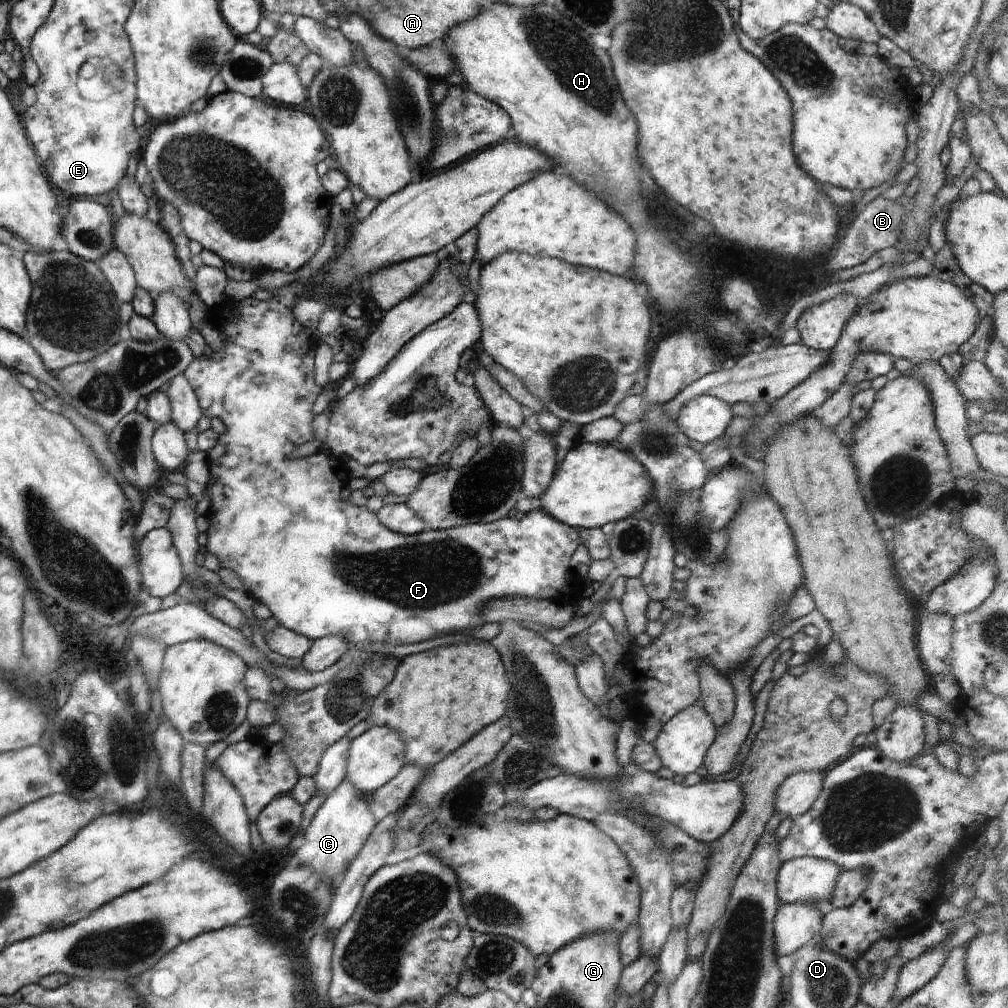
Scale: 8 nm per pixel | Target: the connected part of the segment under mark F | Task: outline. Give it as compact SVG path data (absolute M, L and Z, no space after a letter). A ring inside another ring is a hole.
M291 282L285 286L281 286L280 288L275 288L271 290L272 296L268 300L258 300L255 298L246 298L244 300L240 300L240 302L228 299L226 302L211 304L208 306L208 313L207 320L211 323L211 326L215 327L218 331L222 332L222 334L226 334L227 336L227 345L218 352L212 352L211 356L205 356L204 354L200 357L193 357L192 362L188 365L188 368L183 372L183 375L186 377L186 380L190 383L190 386L195 390L196 398L198 399L198 404L200 404L200 408L202 414L204 416L208 416L208 418L220 418L222 422L226 425L226 432L224 434L220 434L218 436L217 442L206 452L208 470L210 471L210 475L208 477L208 481L204 482L204 495L206 495L210 499L210 507L208 513L205 515L203 519L203 532L204 532L204 540L203 540L203 551L205 553L214 554L219 559L220 568L227 568L231 569L233 572L236 572L236 576L240 578L242 584L244 584L247 594L250 597L253 597L256 601L262 602L262 604L266 604L272 612L272 617L274 617L277 622L282 625L284 628L290 629L291 631L296 632L296 634L304 635L306 638L309 638L312 642L317 641L318 639L324 636L342 636L342 638L346 638L348 642L350 642L350 647L352 648L355 644L364 644L364 642L387 642L392 646L401 645L401 644L414 644L415 642L422 642L423 640L434 639L438 636L446 635L447 633L460 633L461 629L468 629L473 628L476 626L481 626L483 623L486 623L486 619L482 618L482 610L486 608L486 602L494 599L500 598L548 598L548 599L556 599L556 596L559 593L564 593L569 590L576 590L579 588L578 584L578 575L574 573L570 567L570 558L574 552L576 552L576 548L580 546L581 540L579 537L579 529L574 528L572 526L568 526L568 524L564 522L560 522L554 518L554 516L550 516L550 514L546 513L546 510L542 510L542 508L534 509L524 516L524 518L518 520L515 518L501 518L497 521L491 523L472 523L469 525L459 526L459 527L452 527L448 529L440 529L440 530L426 530L421 532L420 534L406 536L404 534L398 534L398 532L394 532L394 530L390 530L386 528L380 520L378 520L378 516L376 512L372 512L366 506L356 506L349 502L348 500L342 500L340 496L340 482L338 480L339 475L339 467L342 465L342 461L339 457L335 457L329 453L324 451L315 452L309 456L305 456L302 458L295 458L293 459L294 450L298 448L298 446L304 444L304 442L308 442L313 439L313 431L311 430L311 422L314 420L314 412L312 412L312 405L316 402L318 395L323 390L322 387L318 386L314 380L314 356L316 352L316 345L318 342L312 338L311 334L307 334L302 327L302 325L295 320L295 317L292 312L293 305L300 301L302 298L308 297L309 288L303 287L302 284L299 282ZM225 310L229 310L233 315L232 322L224 322L218 318L220 312L224 312Z

